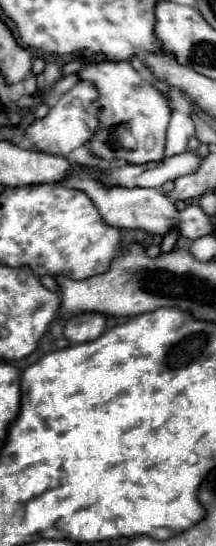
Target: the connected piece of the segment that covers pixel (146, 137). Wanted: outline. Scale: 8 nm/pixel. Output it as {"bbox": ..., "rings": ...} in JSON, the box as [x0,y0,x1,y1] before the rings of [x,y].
{"bbox":[81,61,169,163],"rings":[[[129,61],[85,65],[81,79],[91,79],[99,89],[103,113],[89,151],[101,159],[125,159],[127,163],[149,163],[163,157],[165,131],[169,125],[169,101],[157,91],[151,79],[141,75]]]}

